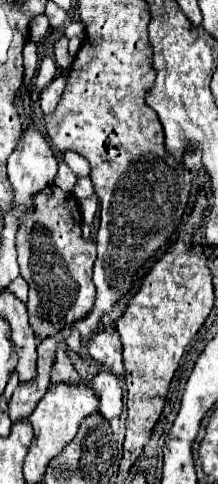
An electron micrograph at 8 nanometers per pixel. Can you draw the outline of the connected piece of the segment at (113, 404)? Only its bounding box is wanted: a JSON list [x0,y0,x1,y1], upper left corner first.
[95,372,123,422]

